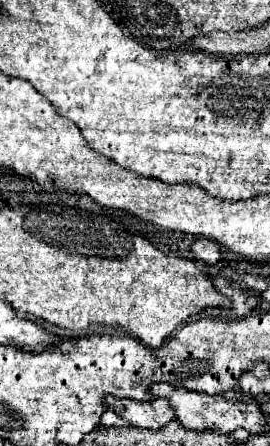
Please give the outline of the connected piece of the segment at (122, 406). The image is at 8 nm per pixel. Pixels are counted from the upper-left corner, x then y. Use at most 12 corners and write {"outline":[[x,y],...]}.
{"outline":[[106,399],[136,427],[158,429],[176,413],[168,399]]}

